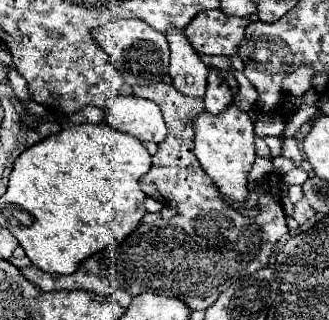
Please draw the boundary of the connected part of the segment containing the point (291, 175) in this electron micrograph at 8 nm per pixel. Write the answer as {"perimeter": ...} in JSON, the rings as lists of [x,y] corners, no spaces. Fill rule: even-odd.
{"perimeter":[[[294,167],[292,171],[288,171],[284,175],[284,183],[286,185],[302,185],[308,179],[308,173],[302,167]]]}

